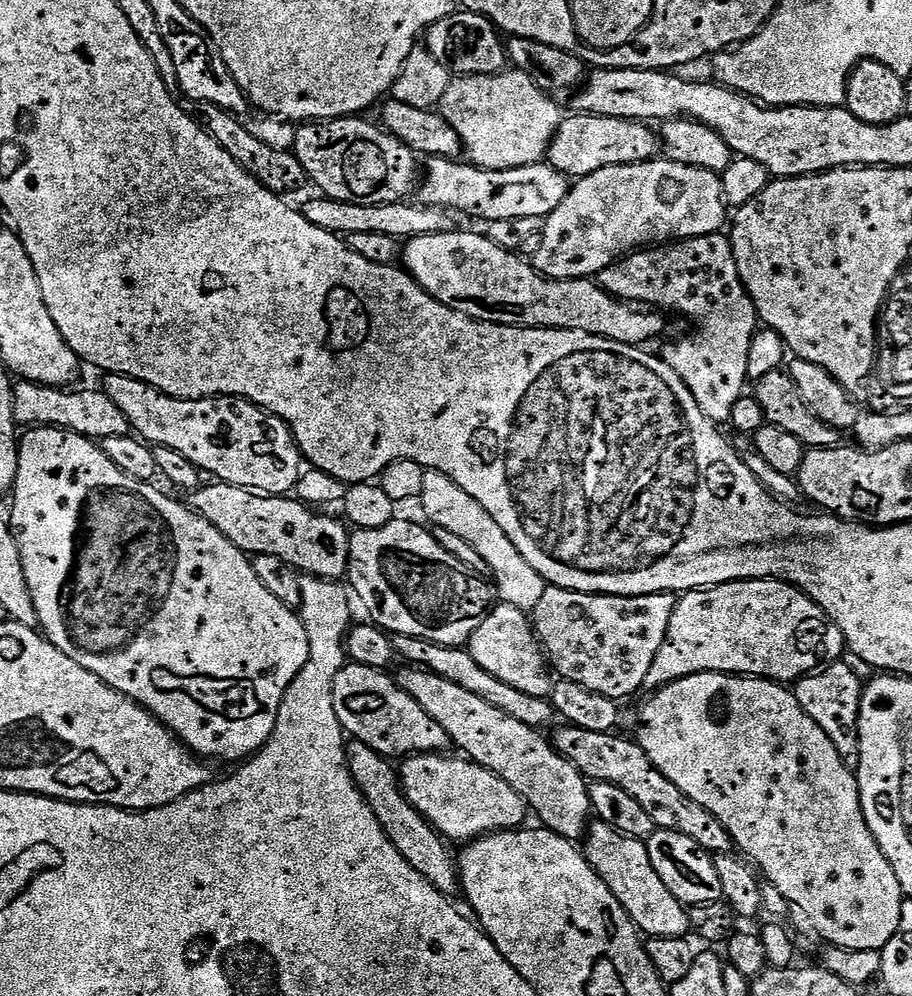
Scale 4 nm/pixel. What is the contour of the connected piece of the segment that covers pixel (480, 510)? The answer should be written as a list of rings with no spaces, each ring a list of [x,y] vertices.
[[[425,471],[424,493],[420,495],[419,503],[424,504],[429,525],[450,530],[450,534],[458,534],[458,538],[463,538],[465,542],[470,542],[470,546],[474,546],[474,550],[482,556],[482,562],[486,562],[495,591],[503,603],[527,613],[538,606],[546,587],[538,570],[534,570],[534,566],[530,566],[530,562],[526,562],[526,558],[518,554],[514,542],[510,542],[510,538],[502,534],[502,526],[498,526],[498,522],[494,522],[494,518],[486,514],[484,507],[470,498],[470,494],[466,494],[466,490],[462,490],[446,474]]]

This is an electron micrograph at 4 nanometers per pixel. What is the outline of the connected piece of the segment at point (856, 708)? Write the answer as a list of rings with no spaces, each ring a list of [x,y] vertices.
[[[829,663],[823,670],[795,681],[794,691],[798,706],[802,706],[802,710],[806,710],[806,714],[810,714],[810,718],[814,718],[822,730],[826,730],[844,765],[855,770],[860,764],[860,699],[864,693],[864,684],[859,674],[844,663]]]

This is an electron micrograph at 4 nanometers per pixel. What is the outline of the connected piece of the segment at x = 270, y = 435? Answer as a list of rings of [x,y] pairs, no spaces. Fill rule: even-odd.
[[[108,374],[103,377],[102,391],[108,395],[110,402],[126,414],[132,432],[139,439],[156,448],[169,448],[182,458],[186,458],[201,473],[215,478],[221,484],[233,484],[239,488],[249,489],[262,496],[287,497],[295,489],[302,471],[302,457],[291,429],[277,416],[270,416],[263,408],[248,400],[238,400],[230,396],[217,396],[207,400],[179,400],[152,388],[146,382],[129,376]]]

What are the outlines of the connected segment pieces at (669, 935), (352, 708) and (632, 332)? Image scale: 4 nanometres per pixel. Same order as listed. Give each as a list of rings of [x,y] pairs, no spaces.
[[[592,822],[587,825],[586,835],[582,840],[584,857],[593,870],[606,882],[628,911],[628,916],[645,937],[657,940],[678,940],[687,937],[690,932],[689,909],[658,878],[654,866],[650,863],[648,845],[643,840],[624,836],[608,824]]]
[[[355,662],[345,663],[334,678],[334,714],[352,740],[360,740],[385,758],[407,758],[417,754],[440,754],[449,747],[448,735],[399,688],[387,671]]]
[[[453,230],[409,239],[402,248],[402,267],[416,279],[427,296],[433,296],[447,308],[466,314],[471,320],[505,324],[511,328],[569,328],[575,332],[589,332],[595,336],[605,336],[614,342],[637,346],[647,345],[647,340],[663,334],[666,319],[663,311],[621,302],[591,279],[549,280],[547,276],[541,276],[527,259],[512,252],[507,252],[502,245],[495,244],[476,232]]]

